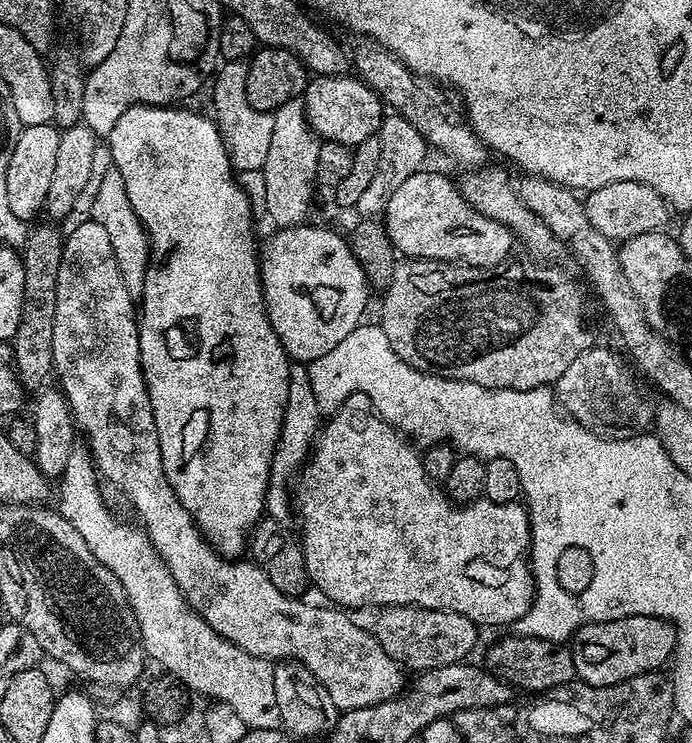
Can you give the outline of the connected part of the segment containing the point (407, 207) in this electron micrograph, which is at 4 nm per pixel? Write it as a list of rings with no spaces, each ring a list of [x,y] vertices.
[[[421,170],[406,178],[406,182],[402,182],[402,186],[398,186],[394,194],[390,194],[390,202],[384,207],[382,223],[390,234],[390,242],[395,246],[397,253],[404,258],[469,264],[471,268],[493,268],[505,263],[513,255],[511,254],[514,243],[512,231],[502,222],[486,218],[486,214],[474,210],[474,206],[466,202],[455,179],[451,180],[440,172],[428,171]]]

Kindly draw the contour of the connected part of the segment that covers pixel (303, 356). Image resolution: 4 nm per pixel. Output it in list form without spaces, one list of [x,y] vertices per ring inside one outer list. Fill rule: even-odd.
[[[305,222],[297,224],[294,228],[280,228],[276,230],[276,233],[265,244],[263,241],[258,255],[260,257],[260,285],[264,291],[264,305],[268,311],[268,317],[272,323],[274,334],[278,334],[285,352],[288,353],[293,361],[311,362],[322,358],[322,354],[330,354],[330,350],[334,350],[334,346],[338,346],[338,342],[342,342],[342,338],[346,338],[346,334],[350,334],[350,330],[360,327],[362,321],[365,319],[364,307],[368,304],[370,285],[368,279],[364,277],[362,266],[354,258],[354,254],[348,248],[347,239],[343,235],[339,236],[338,233],[331,232],[328,228],[315,228],[312,222]]]

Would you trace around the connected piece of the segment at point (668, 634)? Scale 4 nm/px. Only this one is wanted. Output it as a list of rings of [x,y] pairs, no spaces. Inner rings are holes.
[[[648,616],[583,624],[570,641],[577,677],[594,688],[610,688],[623,680],[663,669],[663,664],[673,659],[675,644],[676,628],[671,620]]]

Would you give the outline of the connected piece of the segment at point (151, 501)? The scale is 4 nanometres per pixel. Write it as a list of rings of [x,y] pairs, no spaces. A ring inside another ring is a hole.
[[[84,218],[84,221],[73,230],[72,233],[67,233],[64,236],[64,249],[62,250],[62,266],[58,266],[58,306],[54,306],[54,358],[52,359],[55,379],[60,379],[58,388],[64,393],[64,397],[68,402],[69,410],[72,419],[75,421],[75,427],[82,433],[88,441],[86,447],[92,457],[93,465],[98,473],[99,479],[105,485],[109,484],[116,492],[121,492],[124,495],[124,500],[130,507],[136,511],[135,519],[138,521],[139,527],[148,535],[148,541],[163,560],[166,567],[170,570],[170,574],[174,578],[176,585],[180,587],[180,592],[184,599],[188,601],[190,607],[212,627],[218,635],[226,638],[230,643],[236,644],[242,650],[246,650],[251,656],[260,656],[269,662],[279,662],[282,660],[297,660],[299,664],[305,664],[310,670],[310,674],[314,674],[316,681],[323,686],[326,694],[330,694],[330,698],[334,702],[334,706],[338,710],[347,710],[350,708],[361,708],[362,706],[374,706],[378,702],[386,702],[390,698],[400,695],[405,691],[406,679],[404,680],[405,669],[396,663],[394,658],[390,658],[386,654],[386,650],[382,650],[382,646],[377,642],[375,635],[371,631],[368,632],[364,628],[359,628],[354,621],[351,620],[347,611],[341,610],[336,606],[324,606],[328,608],[315,608],[312,604],[303,604],[305,601],[300,598],[287,596],[278,586],[274,586],[274,582],[270,582],[270,578],[264,572],[263,568],[255,563],[247,562],[240,558],[229,558],[220,555],[214,551],[212,545],[205,540],[200,532],[200,527],[192,521],[191,514],[186,510],[186,506],[182,506],[182,502],[178,502],[178,498],[174,494],[174,490],[170,486],[170,482],[166,478],[166,474],[162,470],[162,454],[158,446],[158,430],[154,422],[154,414],[150,406],[150,398],[146,390],[146,382],[142,374],[142,366],[140,365],[140,325],[138,323],[138,308],[134,303],[134,297],[127,292],[126,282],[123,281],[123,276],[118,270],[118,264],[115,262],[115,252],[110,244],[110,237],[106,234],[106,230],[91,218]]]

